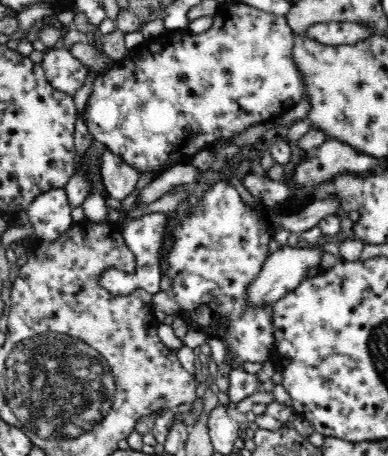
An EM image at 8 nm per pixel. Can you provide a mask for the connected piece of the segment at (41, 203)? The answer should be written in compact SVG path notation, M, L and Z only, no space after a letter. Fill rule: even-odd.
M64 188L41 193L26 210L37 241L54 241L72 225L71 205Z

